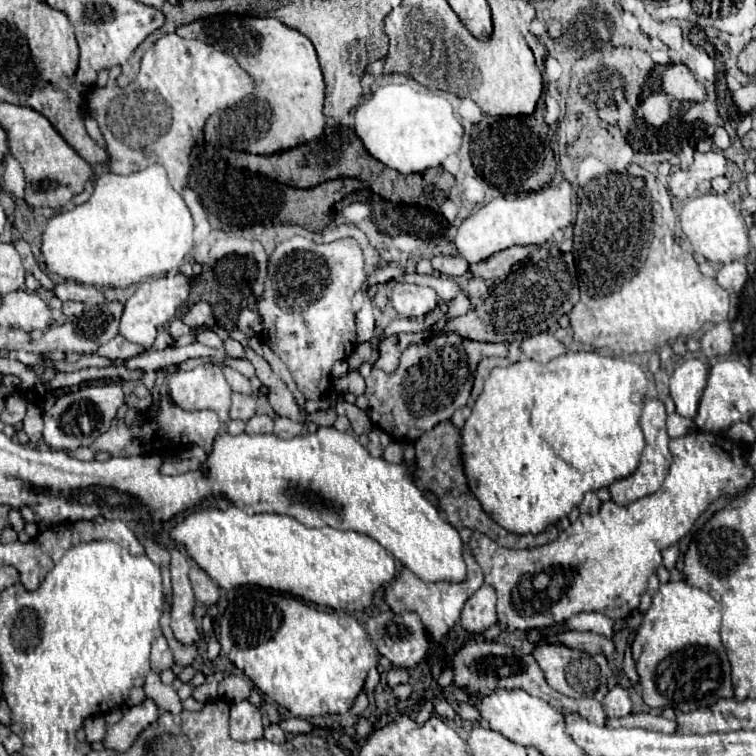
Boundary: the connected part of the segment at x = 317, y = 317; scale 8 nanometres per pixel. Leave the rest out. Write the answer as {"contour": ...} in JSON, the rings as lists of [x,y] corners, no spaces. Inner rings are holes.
{"contour":[[[292,237],[288,241],[282,241],[278,243],[278,247],[274,249],[274,253],[270,255],[268,259],[268,279],[266,279],[266,287],[268,287],[268,295],[264,291],[264,297],[260,301],[256,301],[256,309],[262,317],[262,337],[264,341],[268,341],[268,347],[282,359],[282,363],[288,367],[288,371],[292,373],[296,385],[298,385],[298,391],[304,395],[304,399],[322,399],[328,391],[330,391],[330,371],[332,371],[332,365],[336,361],[342,361],[342,359],[348,359],[354,345],[356,345],[356,325],[354,325],[354,311],[352,311],[352,297],[354,293],[362,287],[366,279],[366,273],[364,273],[364,255],[362,255],[362,249],[358,245],[356,239],[338,239],[338,241],[332,241],[332,243],[314,243],[312,239],[306,239],[306,237]]]}

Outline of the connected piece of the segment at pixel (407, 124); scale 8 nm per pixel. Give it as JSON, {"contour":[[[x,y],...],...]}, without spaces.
{"contour":[[[408,83],[380,85],[368,101],[356,107],[354,119],[354,129],[366,151],[400,173],[440,167],[446,147],[450,147],[450,155],[462,147],[462,123],[456,119],[452,103],[440,91],[418,91]]]}

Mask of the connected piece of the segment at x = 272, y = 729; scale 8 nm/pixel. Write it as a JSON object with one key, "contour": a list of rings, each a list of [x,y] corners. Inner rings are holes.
{"contour":[[[268,725],[266,731],[264,731],[264,739],[272,741],[272,743],[284,743],[286,741],[286,733],[278,725]]]}

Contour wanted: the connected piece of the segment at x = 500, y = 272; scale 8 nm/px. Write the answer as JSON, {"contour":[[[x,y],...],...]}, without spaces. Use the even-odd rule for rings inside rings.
{"contour":[[[513,246],[494,253],[486,261],[470,263],[470,273],[482,279],[504,279],[511,273],[512,266],[525,261],[532,251],[531,246]]]}

